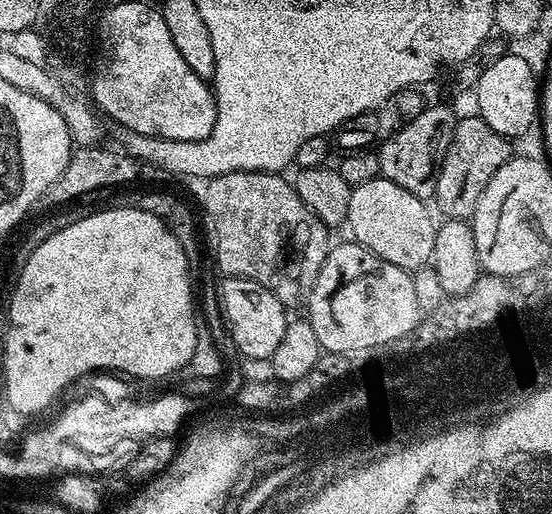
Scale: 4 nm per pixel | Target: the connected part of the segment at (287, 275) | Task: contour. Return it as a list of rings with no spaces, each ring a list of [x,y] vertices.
[[[230,172],[229,174],[221,174],[220,176],[212,176],[206,181],[207,189],[203,192],[203,216],[201,212],[201,228],[205,233],[205,244],[211,247],[211,252],[215,255],[215,264],[223,271],[224,277],[240,276],[246,280],[257,282],[261,286],[265,286],[265,290],[269,290],[276,296],[284,306],[294,310],[295,307],[302,305],[310,296],[313,290],[313,282],[317,282],[317,274],[321,270],[321,266],[325,262],[329,251],[329,243],[327,244],[328,225],[319,223],[319,220],[308,210],[301,198],[295,192],[295,185],[290,179],[286,180],[286,175],[276,174],[273,172]]]

